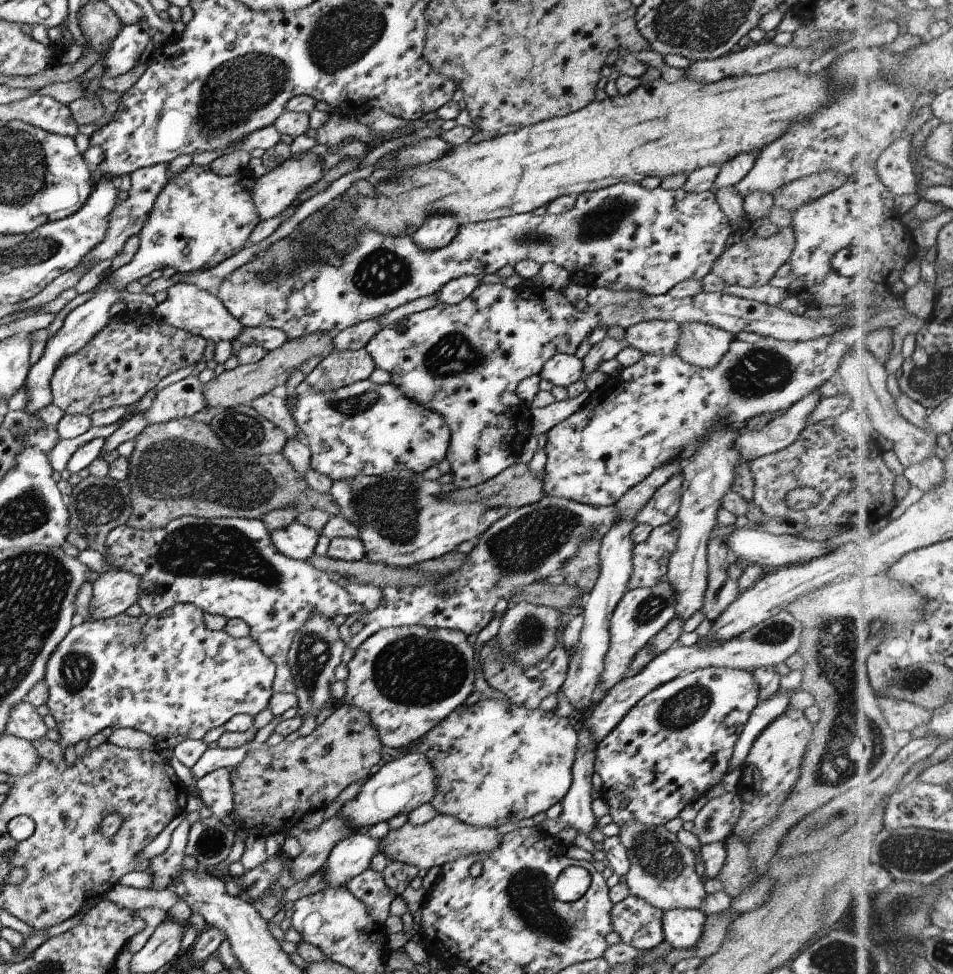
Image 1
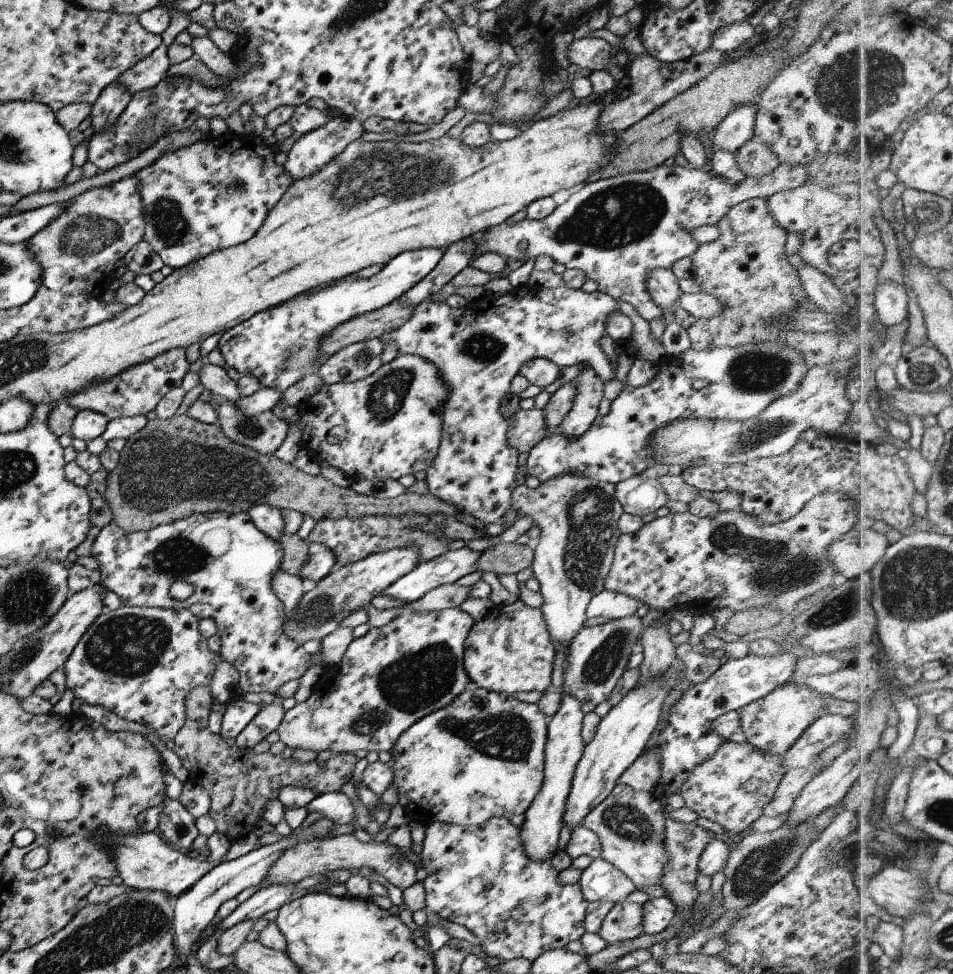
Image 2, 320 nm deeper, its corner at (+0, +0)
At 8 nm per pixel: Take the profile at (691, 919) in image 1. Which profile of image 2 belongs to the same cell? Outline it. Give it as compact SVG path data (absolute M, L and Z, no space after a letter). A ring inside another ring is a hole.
M666 895L648 899L642 906L641 926L643 926L643 933L651 935L667 928L677 910L677 906Z

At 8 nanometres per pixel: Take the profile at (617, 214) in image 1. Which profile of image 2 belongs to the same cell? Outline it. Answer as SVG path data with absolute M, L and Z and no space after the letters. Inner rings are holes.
M778 164L763 178L745 178L739 184L730 182L707 170L681 168L663 165L647 171L634 171L617 174L608 178L585 184L581 190L571 194L563 204L541 220L525 218L514 224L503 222L498 226L491 226L477 234L477 246L473 250L471 261L485 252L493 252L505 257L508 262L526 262L531 257L549 256L555 264L561 264L565 269L581 270L586 279L597 284L597 291L603 292L611 298L629 304L633 310L647 323L661 319L661 310L649 299L645 288L645 276L651 270L670 269L675 262L690 257L697 246L691 238L690 232L702 225L715 225L733 206L751 198L766 199L781 191L787 191L805 184L807 168L792 164ZM526 242L526 248L519 250L519 243Z

